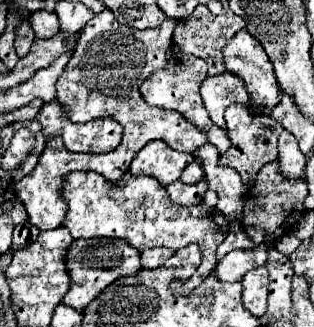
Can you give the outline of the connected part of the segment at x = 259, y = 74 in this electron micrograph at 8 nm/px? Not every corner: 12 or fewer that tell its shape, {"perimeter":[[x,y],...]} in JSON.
{"perimeter":[[241,29],[223,47],[227,71],[271,113],[279,83],[259,41]]}

